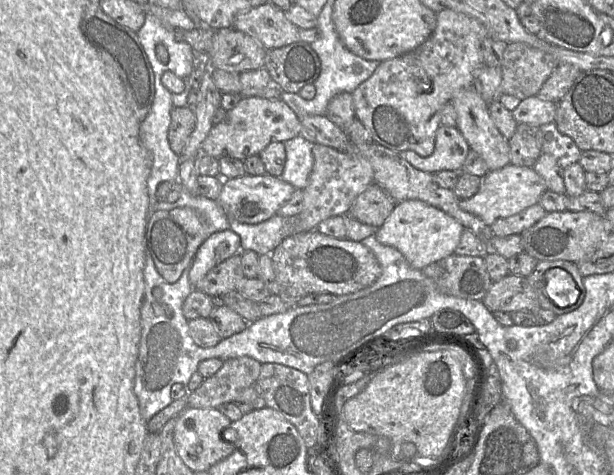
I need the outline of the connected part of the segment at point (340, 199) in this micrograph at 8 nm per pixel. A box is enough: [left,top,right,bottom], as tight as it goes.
[287,144,374,235]

